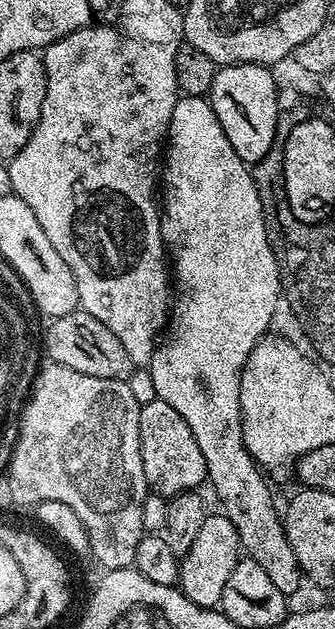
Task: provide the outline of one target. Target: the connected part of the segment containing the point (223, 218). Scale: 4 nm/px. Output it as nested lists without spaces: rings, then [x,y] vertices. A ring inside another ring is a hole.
[[[178,96],[175,111],[171,111],[163,165],[163,204],[159,209],[161,240],[171,254],[175,300],[171,305],[172,317],[167,332],[160,338],[147,368],[155,383],[157,400],[175,407],[175,411],[183,415],[187,427],[191,427],[191,435],[195,435],[195,443],[199,443],[199,451],[203,451],[208,484],[213,484],[213,493],[222,505],[218,506],[225,517],[235,523],[244,556],[259,563],[259,567],[263,567],[263,572],[270,577],[271,583],[275,583],[275,587],[279,587],[281,593],[292,595],[303,582],[303,574],[285,534],[279,505],[277,509],[273,493],[265,482],[266,474],[243,443],[239,407],[239,383],[245,364],[251,351],[268,334],[274,300],[283,293],[259,191],[255,191],[250,166],[245,165],[239,155],[235,155],[235,147],[231,147],[227,140],[223,123],[219,123],[219,115],[215,115],[205,97]]]

